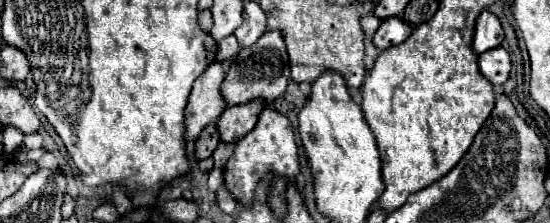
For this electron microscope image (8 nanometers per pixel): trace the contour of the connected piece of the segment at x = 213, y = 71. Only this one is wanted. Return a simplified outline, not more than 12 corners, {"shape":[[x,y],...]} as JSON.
{"shape":[[213,62],[193,84],[185,108],[187,140],[217,122],[225,70]]}

